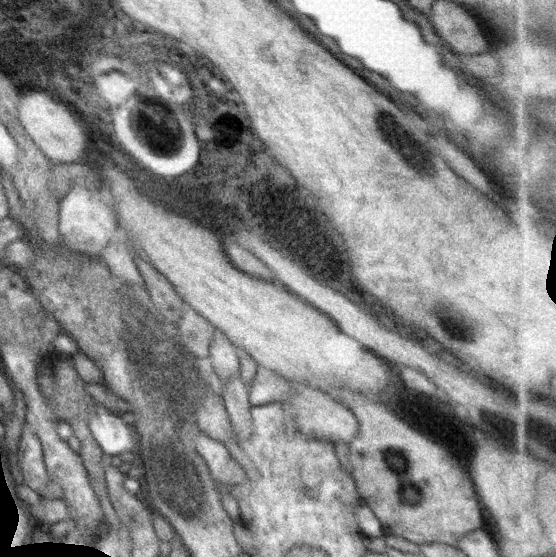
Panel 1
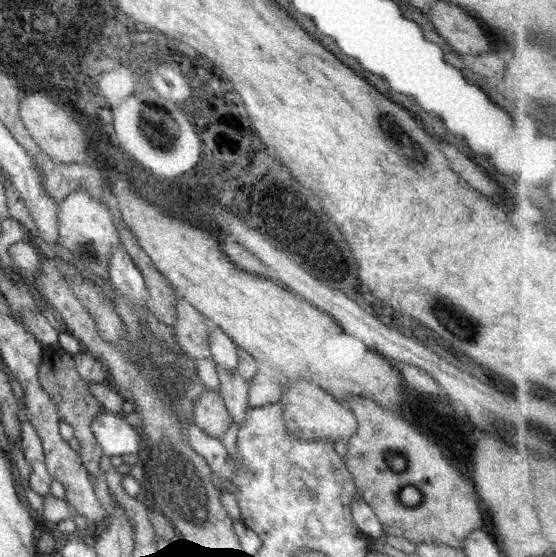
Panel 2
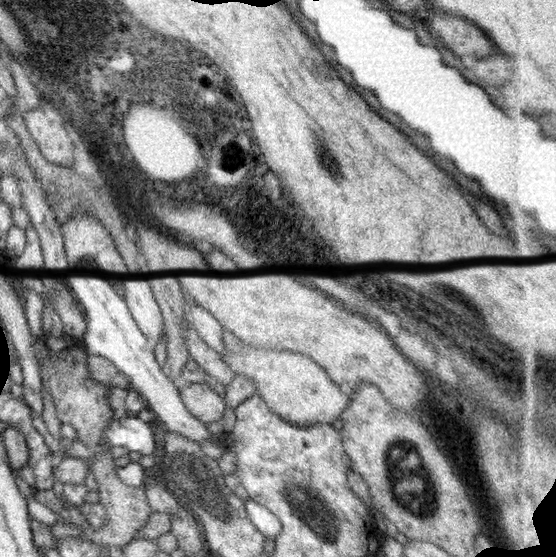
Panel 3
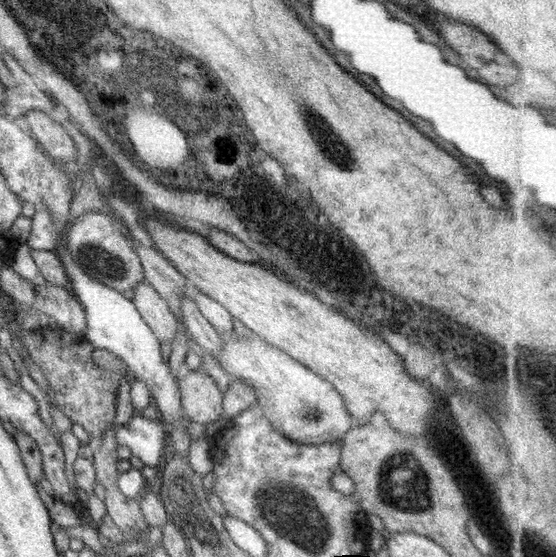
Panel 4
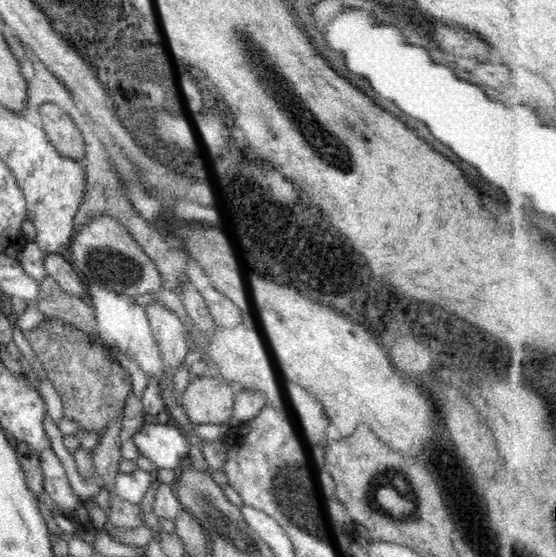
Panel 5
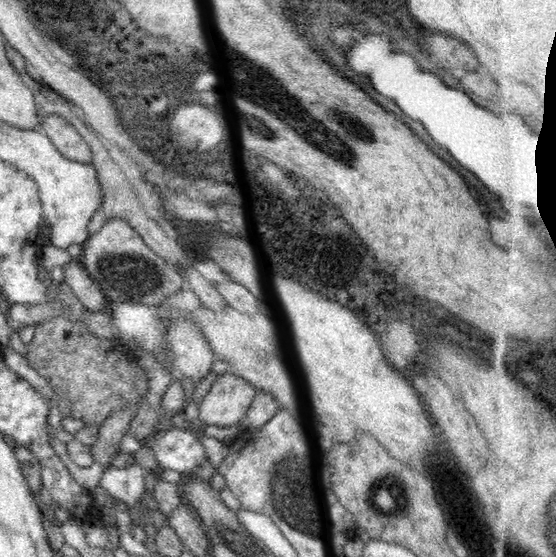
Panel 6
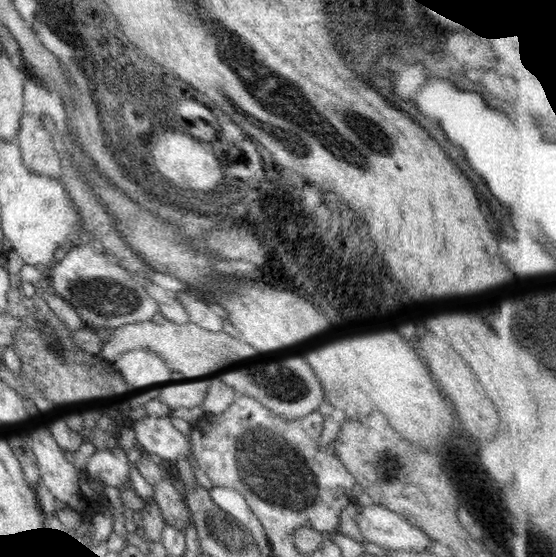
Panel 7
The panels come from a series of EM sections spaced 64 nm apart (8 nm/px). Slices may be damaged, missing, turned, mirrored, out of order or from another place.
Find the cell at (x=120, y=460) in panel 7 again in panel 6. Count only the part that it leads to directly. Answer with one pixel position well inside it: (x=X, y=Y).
(x=126, y=485)

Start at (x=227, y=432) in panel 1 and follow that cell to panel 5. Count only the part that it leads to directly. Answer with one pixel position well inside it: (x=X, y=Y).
(x=209, y=401)

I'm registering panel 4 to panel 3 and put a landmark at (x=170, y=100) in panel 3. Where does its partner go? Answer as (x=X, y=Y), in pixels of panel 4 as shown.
(x=157, y=95)

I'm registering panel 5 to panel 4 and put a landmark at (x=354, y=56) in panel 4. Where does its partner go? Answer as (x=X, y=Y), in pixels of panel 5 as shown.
(x=346, y=60)

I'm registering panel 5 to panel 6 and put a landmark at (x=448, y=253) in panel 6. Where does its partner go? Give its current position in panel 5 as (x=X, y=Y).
(x=452, y=249)

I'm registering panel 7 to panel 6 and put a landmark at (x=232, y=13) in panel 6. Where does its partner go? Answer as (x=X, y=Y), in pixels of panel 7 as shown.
(x=261, y=29)

